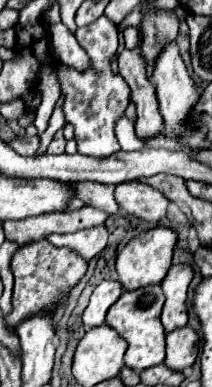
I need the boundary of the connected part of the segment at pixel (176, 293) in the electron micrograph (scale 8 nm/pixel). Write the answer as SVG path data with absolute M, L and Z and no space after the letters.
M172 265L168 275L162 281L162 289L166 295L166 303L162 309L162 325L166 333L180 329L188 323L188 287L194 277L192 265Z

